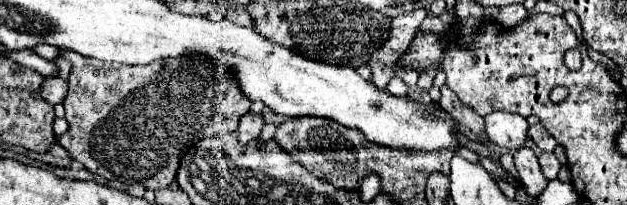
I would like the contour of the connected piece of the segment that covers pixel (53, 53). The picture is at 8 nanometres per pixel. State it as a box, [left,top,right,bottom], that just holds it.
[31,43,59,59]

